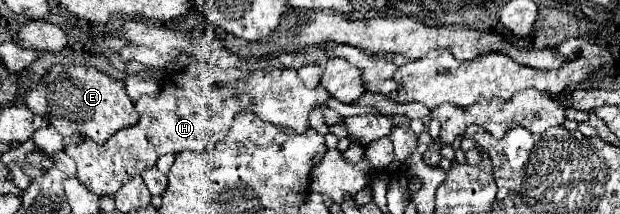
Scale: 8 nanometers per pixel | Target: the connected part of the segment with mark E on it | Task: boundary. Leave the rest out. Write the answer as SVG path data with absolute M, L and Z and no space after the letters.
M53 66L49 68L39 84L23 94L23 102L33 114L45 116L57 132L63 136L81 134L97 144L103 144L117 130L127 128L139 120L139 114L129 100L121 80L115 80L95 68L81 66Z

